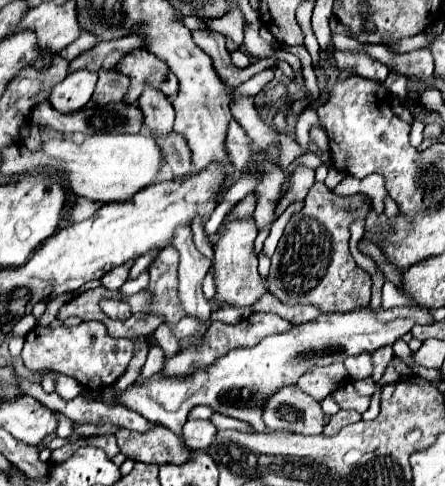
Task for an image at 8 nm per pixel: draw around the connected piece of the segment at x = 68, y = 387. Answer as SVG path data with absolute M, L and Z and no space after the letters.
M44 371L39 375L45 377L46 375L53 374L54 380L57 381L57 393L63 397L63 399L73 399L81 393L81 385L73 379L73 377L67 377L67 375L61 375L55 371Z

